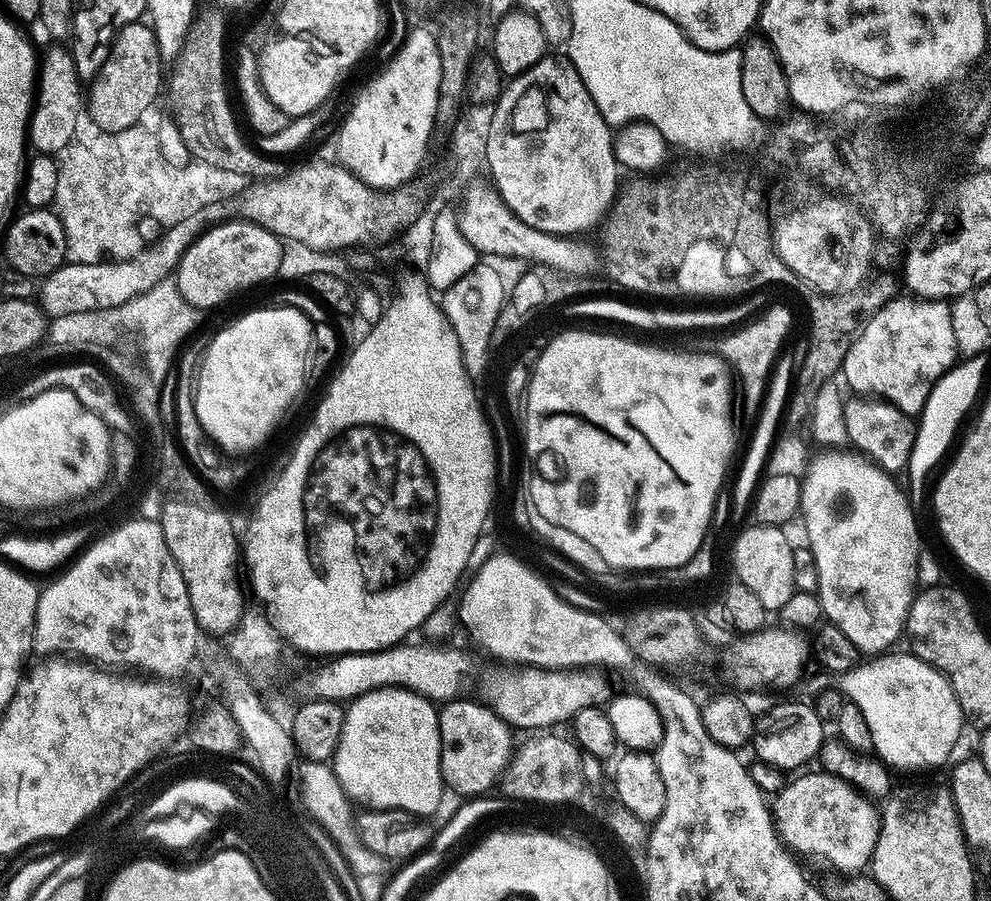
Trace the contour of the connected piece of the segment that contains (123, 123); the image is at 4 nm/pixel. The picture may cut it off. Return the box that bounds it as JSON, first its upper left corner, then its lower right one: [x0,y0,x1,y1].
[86,23,160,132]

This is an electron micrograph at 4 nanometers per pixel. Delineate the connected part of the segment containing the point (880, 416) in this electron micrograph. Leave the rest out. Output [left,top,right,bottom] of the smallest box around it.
[842,394,917,474]

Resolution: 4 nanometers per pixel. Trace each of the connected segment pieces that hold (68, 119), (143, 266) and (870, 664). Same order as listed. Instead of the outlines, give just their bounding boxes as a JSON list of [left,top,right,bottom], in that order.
[[28,46,82,154],[39,202,223,318],[837,653,964,769]]

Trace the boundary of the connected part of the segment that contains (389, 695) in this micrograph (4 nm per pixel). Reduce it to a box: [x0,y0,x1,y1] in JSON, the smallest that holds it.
[332,687,446,818]

